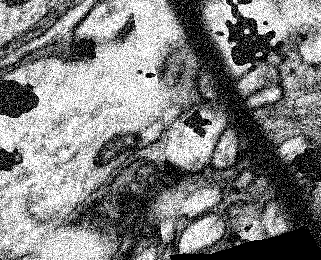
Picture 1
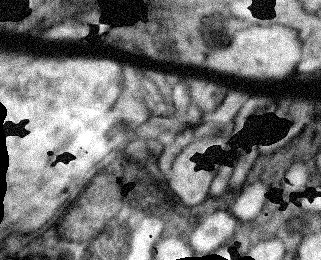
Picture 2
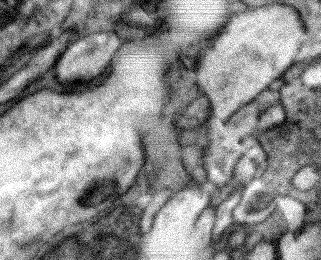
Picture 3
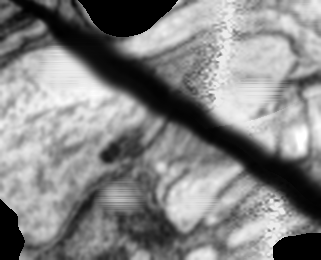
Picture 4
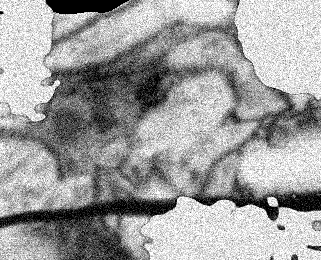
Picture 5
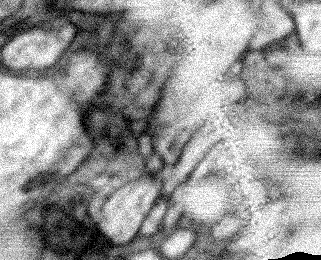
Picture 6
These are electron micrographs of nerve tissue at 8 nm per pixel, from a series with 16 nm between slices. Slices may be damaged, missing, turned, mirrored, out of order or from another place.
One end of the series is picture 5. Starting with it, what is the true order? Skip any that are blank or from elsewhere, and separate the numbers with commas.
5, 2, 6, 4, 3, 1

